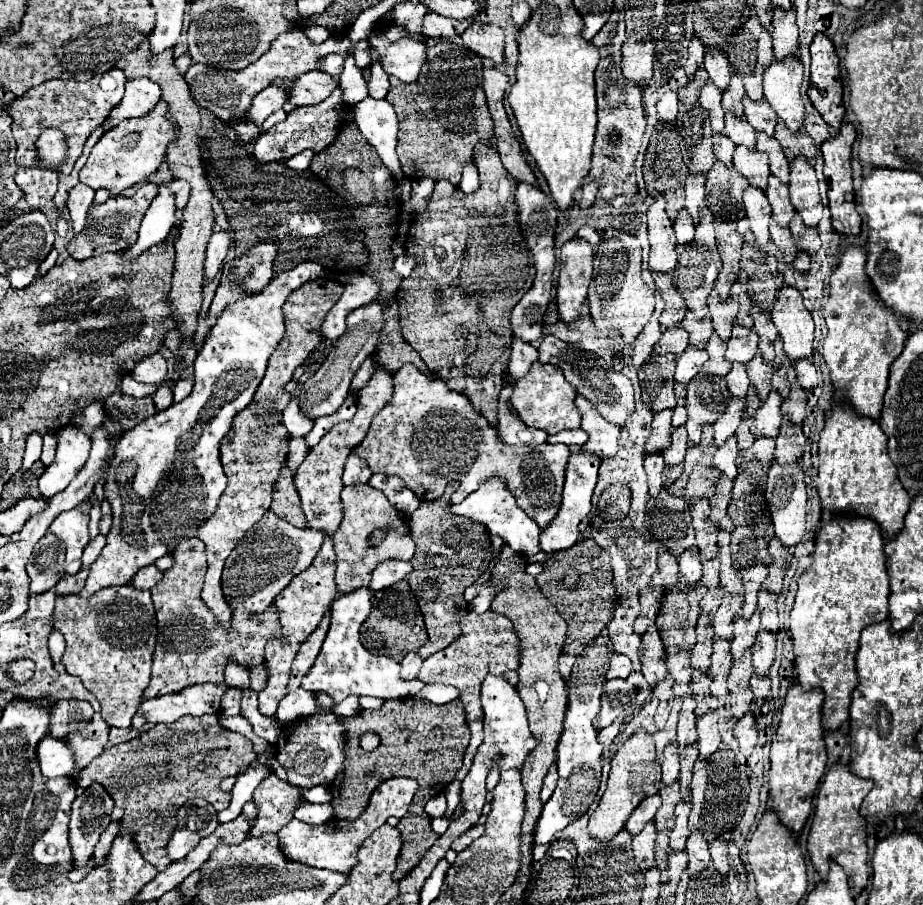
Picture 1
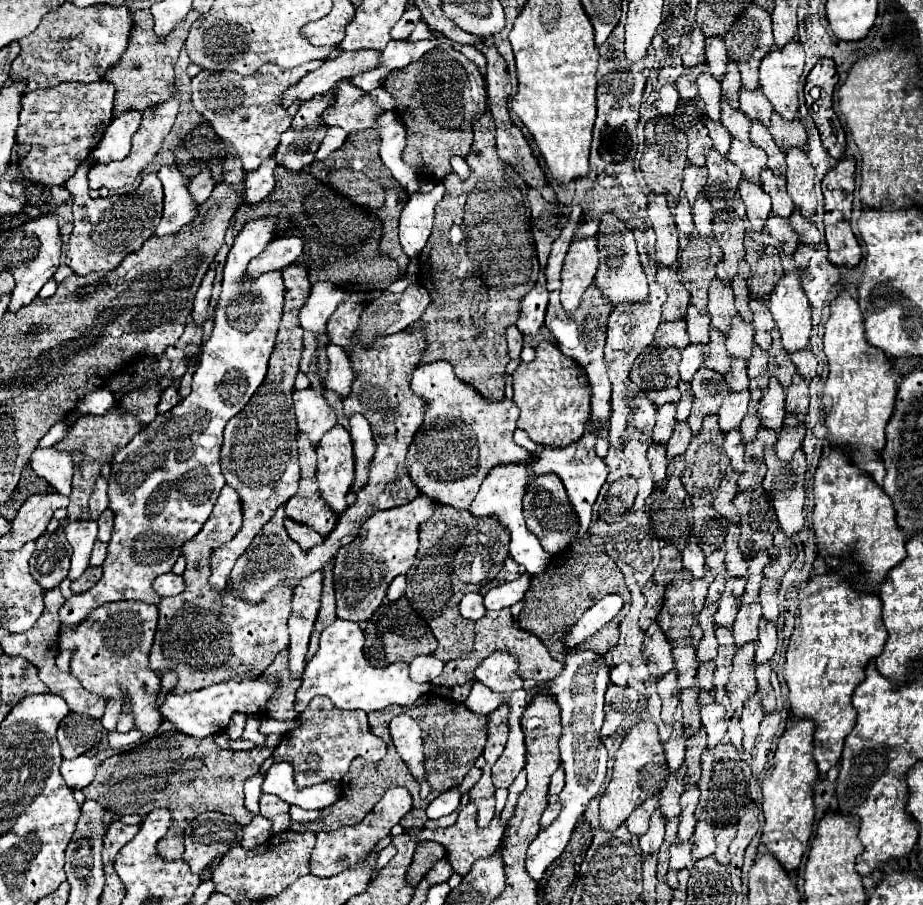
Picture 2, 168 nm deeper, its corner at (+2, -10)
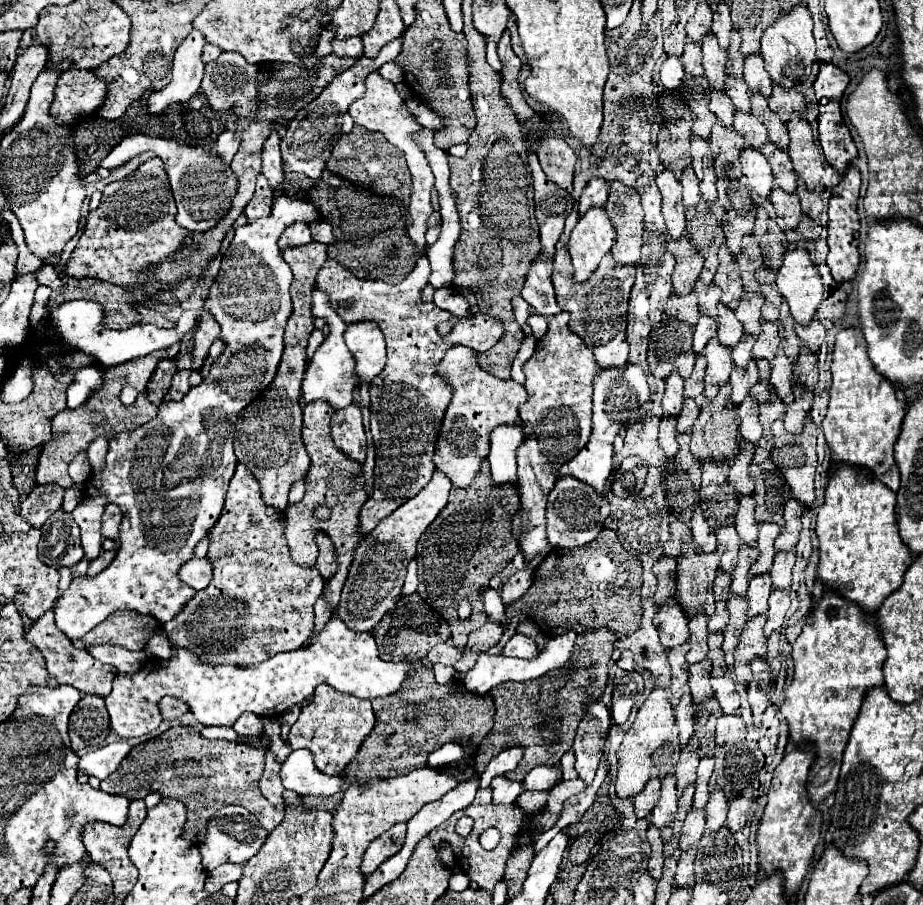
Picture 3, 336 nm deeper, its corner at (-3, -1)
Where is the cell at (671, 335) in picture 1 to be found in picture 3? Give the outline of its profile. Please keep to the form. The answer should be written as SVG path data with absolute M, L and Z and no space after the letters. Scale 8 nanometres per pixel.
M671 287L671 297L665 305L665 313L671 317L677 317L689 325L695 325L699 319L699 311L697 311L697 299L693 293L689 293L687 297L677 297L673 287Z

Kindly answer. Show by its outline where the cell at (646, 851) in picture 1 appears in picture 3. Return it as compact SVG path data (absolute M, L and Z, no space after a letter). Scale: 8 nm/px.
M667 775L661 785L661 797L651 811L651 823L659 829L669 827L677 813L677 787L675 787L675 775Z

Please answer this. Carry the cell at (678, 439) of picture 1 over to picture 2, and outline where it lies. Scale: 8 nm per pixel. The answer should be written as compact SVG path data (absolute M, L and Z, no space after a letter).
M680 422L676 424L674 428L674 434L670 438L670 442L666 444L666 458L668 460L674 460L678 456L682 456L690 444L690 438L692 438L692 432L690 432L690 426L686 422Z

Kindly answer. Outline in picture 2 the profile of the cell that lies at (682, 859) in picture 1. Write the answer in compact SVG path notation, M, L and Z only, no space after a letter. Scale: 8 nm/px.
M690 842L686 844L672 844L670 846L670 872L678 874L692 858L690 858Z

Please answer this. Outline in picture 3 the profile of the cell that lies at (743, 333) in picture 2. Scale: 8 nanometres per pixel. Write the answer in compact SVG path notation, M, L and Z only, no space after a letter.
M761 291L755 293L745 293L741 297L739 307L735 309L737 319L743 323L745 331L751 335L759 335L761 331L761 305L763 305L765 297Z

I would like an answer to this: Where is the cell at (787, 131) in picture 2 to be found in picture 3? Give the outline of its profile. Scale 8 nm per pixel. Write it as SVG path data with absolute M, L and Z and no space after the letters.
M775 85L773 95L769 101L769 109L777 113L783 121L789 119L791 113L803 113L805 111L805 99L799 91L783 91L783 87Z

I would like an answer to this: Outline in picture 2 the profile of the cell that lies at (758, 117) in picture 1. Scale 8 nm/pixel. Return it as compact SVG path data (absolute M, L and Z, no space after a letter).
M740 88L740 108L750 120L760 120L766 128L770 126L772 104L770 104L770 100L766 100L766 96L760 90L748 92L748 90Z

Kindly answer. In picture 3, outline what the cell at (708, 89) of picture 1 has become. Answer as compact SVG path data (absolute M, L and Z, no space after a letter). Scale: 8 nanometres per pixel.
M707 33L701 43L703 43L703 67L705 67L705 77L713 83L713 87L715 87L717 91L723 91L727 53L715 43L715 35L711 35L711 33Z

